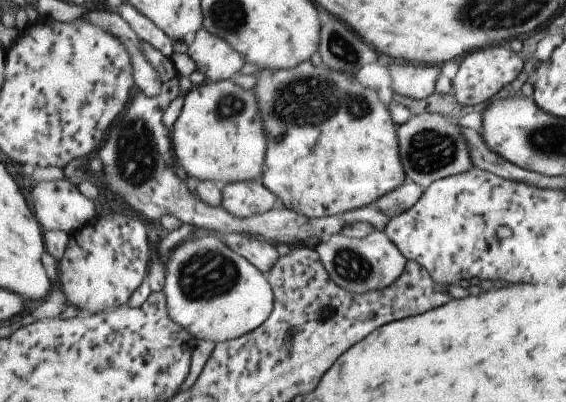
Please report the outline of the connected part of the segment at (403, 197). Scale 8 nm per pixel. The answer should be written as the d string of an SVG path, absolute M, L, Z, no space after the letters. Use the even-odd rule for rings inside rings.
M407 177L401 187L398 187L396 191L389 192L382 199L378 199L374 205L393 219L410 210L422 198L424 191L423 186Z

